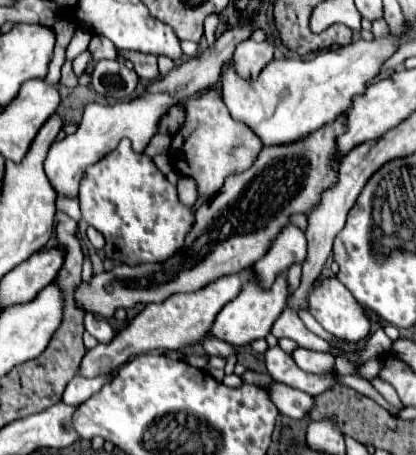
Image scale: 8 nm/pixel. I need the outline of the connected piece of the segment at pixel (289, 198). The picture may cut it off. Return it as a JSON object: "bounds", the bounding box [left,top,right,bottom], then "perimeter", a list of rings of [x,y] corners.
{"bounds":[76,113,346,319],"perimeter":[[[346,113],[338,115],[334,123],[328,123],[294,143],[286,143],[278,147],[264,147],[254,167],[250,167],[248,171],[240,175],[232,175],[232,179],[224,183],[224,187],[214,199],[198,207],[196,221],[184,239],[184,247],[176,255],[172,255],[164,263],[140,263],[136,267],[118,265],[108,273],[94,275],[90,285],[82,283],[80,291],[76,291],[76,299],[80,299],[80,307],[104,319],[110,319],[118,307],[130,309],[138,303],[144,303],[144,305],[160,303],[168,295],[188,293],[188,291],[206,287],[208,283],[212,283],[212,279],[218,279],[220,275],[230,275],[230,273],[240,273],[240,271],[250,269],[262,255],[266,255],[266,251],[272,247],[272,241],[290,223],[292,215],[310,213],[320,203],[322,193],[334,187],[332,183],[336,183],[336,175],[340,167],[336,139],[344,133],[344,127],[346,127],[344,117]]]}

